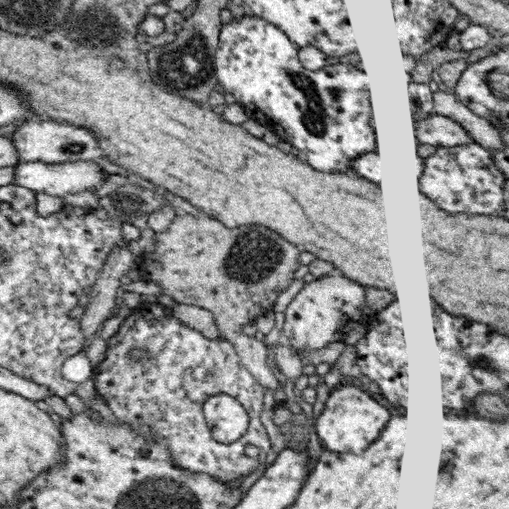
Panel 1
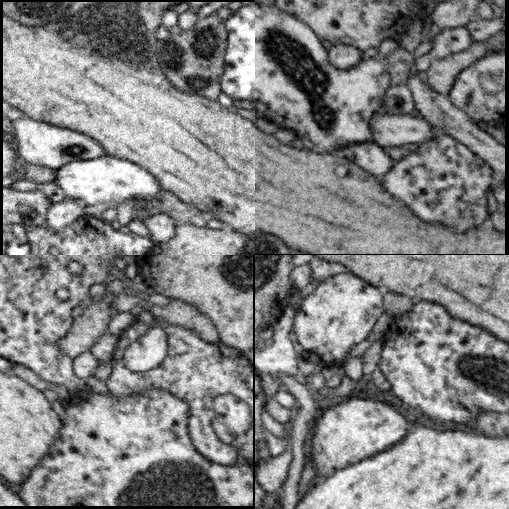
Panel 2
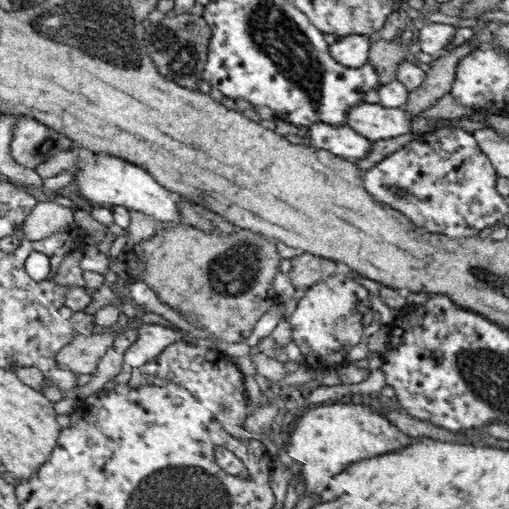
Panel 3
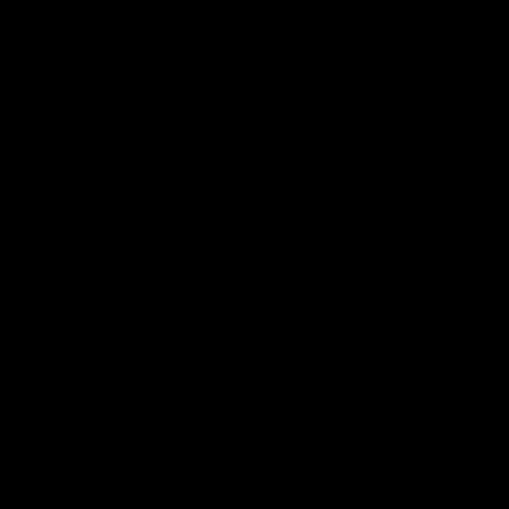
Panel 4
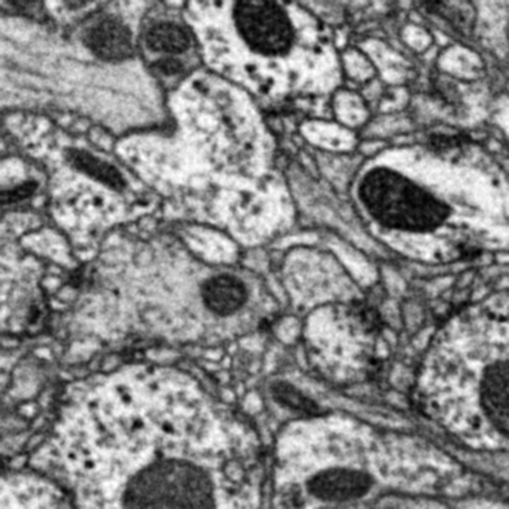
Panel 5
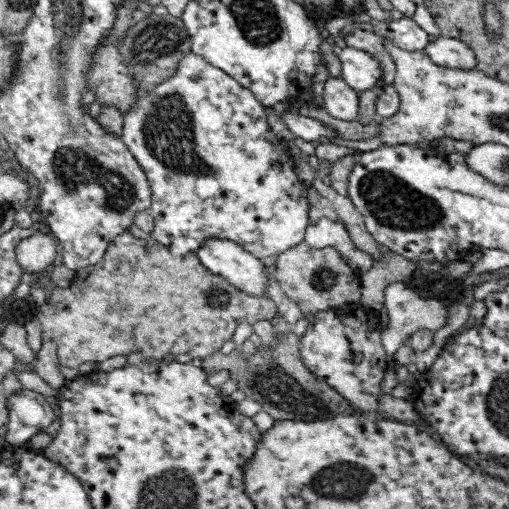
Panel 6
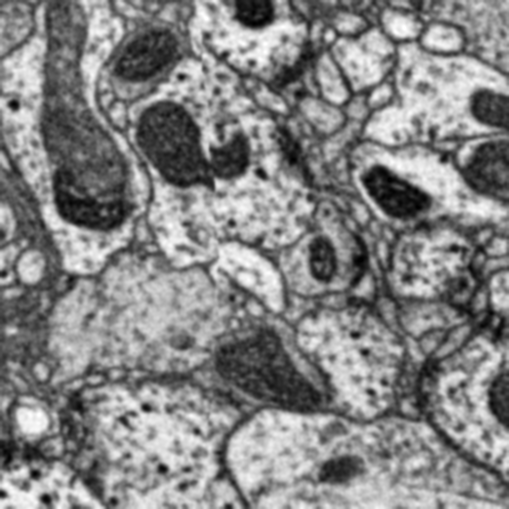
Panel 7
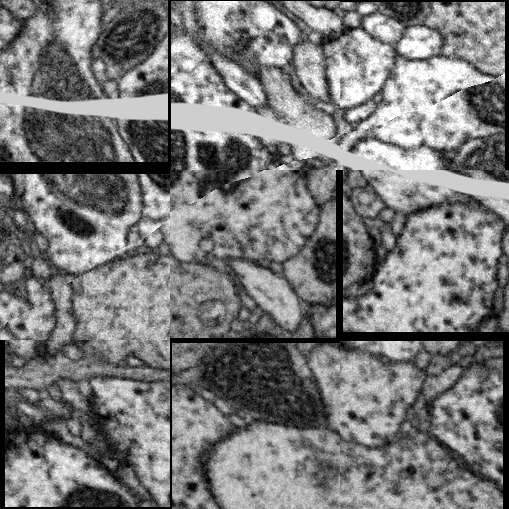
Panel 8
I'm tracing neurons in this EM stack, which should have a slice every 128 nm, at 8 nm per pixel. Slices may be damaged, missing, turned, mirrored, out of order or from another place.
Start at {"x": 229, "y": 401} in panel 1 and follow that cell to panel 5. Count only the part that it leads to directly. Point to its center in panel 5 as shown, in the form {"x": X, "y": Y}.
{"x": 147, "y": 443}

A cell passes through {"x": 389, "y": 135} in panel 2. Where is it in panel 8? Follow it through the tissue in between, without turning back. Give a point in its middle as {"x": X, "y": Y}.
{"x": 309, "y": 59}

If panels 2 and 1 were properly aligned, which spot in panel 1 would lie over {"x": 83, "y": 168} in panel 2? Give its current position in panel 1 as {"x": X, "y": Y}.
{"x": 63, "y": 167}

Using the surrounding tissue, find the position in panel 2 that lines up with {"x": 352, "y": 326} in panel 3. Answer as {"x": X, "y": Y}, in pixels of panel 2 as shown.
{"x": 360, "y": 331}

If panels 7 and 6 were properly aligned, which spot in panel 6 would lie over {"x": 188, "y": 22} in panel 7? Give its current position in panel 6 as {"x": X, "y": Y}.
{"x": 188, "y": 14}

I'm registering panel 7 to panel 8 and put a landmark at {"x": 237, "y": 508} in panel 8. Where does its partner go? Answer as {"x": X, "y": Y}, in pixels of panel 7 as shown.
{"x": 227, "y": 492}

